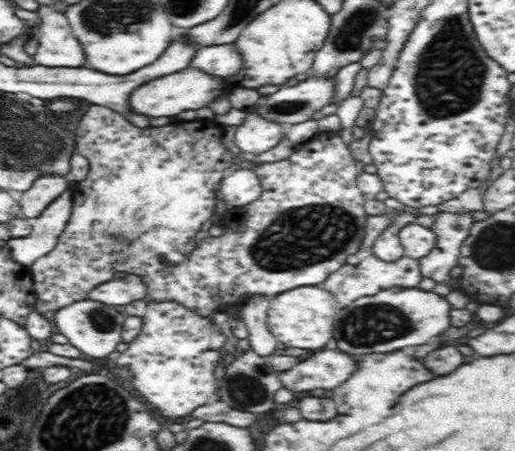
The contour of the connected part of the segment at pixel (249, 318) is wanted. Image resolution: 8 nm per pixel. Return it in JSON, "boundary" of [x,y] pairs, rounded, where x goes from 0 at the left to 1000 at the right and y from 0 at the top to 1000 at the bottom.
{"boundary":[[[495,656],[464,681],[472,692],[468,707],[476,712],[483,734],[485,774],[507,792],[526,792],[538,774],[540,758],[518,721],[522,663],[522,656]]]}

